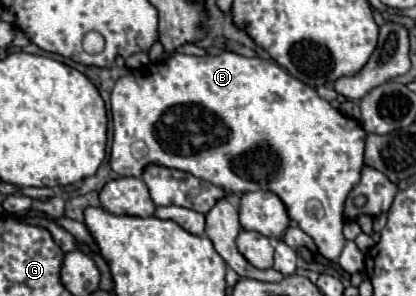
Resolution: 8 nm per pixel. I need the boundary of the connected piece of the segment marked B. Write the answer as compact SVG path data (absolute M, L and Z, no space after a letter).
M221 53L221 55L211 55L211 57L193 57L193 55L171 55L165 61L159 63L151 63L147 67L129 71L127 77L121 77L115 87L111 91L111 112L113 121L113 142L111 146L111 169L117 175L133 175L133 177L141 177L147 165L161 165L161 167L169 167L169 169L181 169L187 173L193 173L195 177L201 177L217 187L223 187L229 195L243 195L249 193L253 189L271 189L275 195L281 197L281 201L287 207L289 217L307 233L313 237L315 245L319 247L321 255L327 257L329 261L337 261L343 245L345 245L345 237L341 233L343 229L343 203L347 193L355 187L355 183L359 181L359 171L363 167L363 149L365 149L365 141L367 141L367 133L365 129L361 129L361 123L345 117L341 111L337 111L335 107L331 107L329 101L321 99L319 93L305 85L303 81L297 81L295 77L287 75L279 65L261 59L261 57L245 57L245 55L237 55L237 53Z

